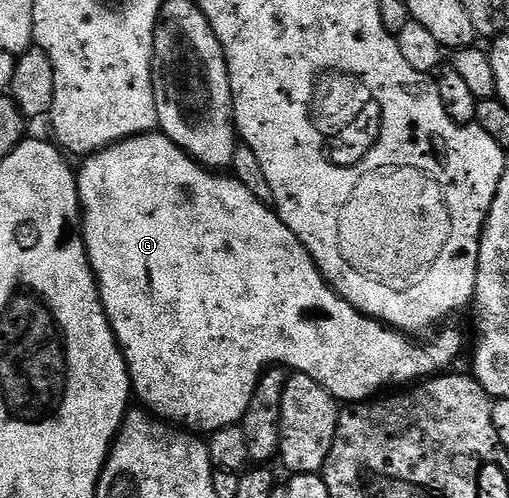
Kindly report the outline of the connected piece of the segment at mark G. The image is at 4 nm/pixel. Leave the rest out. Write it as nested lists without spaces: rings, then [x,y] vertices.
[[[159,130],[148,131],[145,135],[132,135],[108,147],[87,156],[78,167],[76,184],[80,194],[82,212],[82,230],[84,244],[88,250],[88,260],[92,271],[96,274],[96,284],[100,290],[100,300],[106,309],[106,317],[112,326],[120,352],[128,366],[128,380],[132,383],[135,398],[140,398],[145,408],[153,415],[193,433],[211,433],[223,427],[234,427],[239,424],[246,413],[246,405],[250,405],[250,397],[254,397],[254,389],[260,380],[260,374],[273,365],[283,365],[293,372],[309,375],[331,393],[332,398],[341,404],[362,403],[373,398],[385,389],[396,389],[401,385],[412,385],[431,376],[441,374],[460,355],[464,347],[464,339],[456,331],[437,330],[432,343],[415,343],[415,338],[395,327],[385,325],[379,319],[363,315],[354,305],[350,305],[324,279],[324,274],[310,257],[310,253],[290,233],[290,229],[277,217],[269,204],[263,203],[242,181],[231,174],[217,173],[194,162],[181,147],[174,145],[170,137]]]

